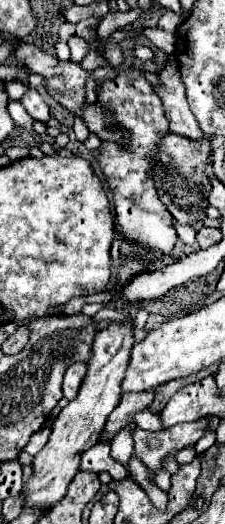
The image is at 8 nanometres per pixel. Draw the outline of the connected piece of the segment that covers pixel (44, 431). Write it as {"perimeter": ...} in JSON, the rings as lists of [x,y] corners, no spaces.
{"perimeter":[[[42,426],[32,438],[30,438],[30,442],[28,442],[28,446],[24,448],[28,454],[38,454],[40,450],[42,450],[42,446],[48,442],[48,438],[50,436],[50,428],[48,426]]]}

